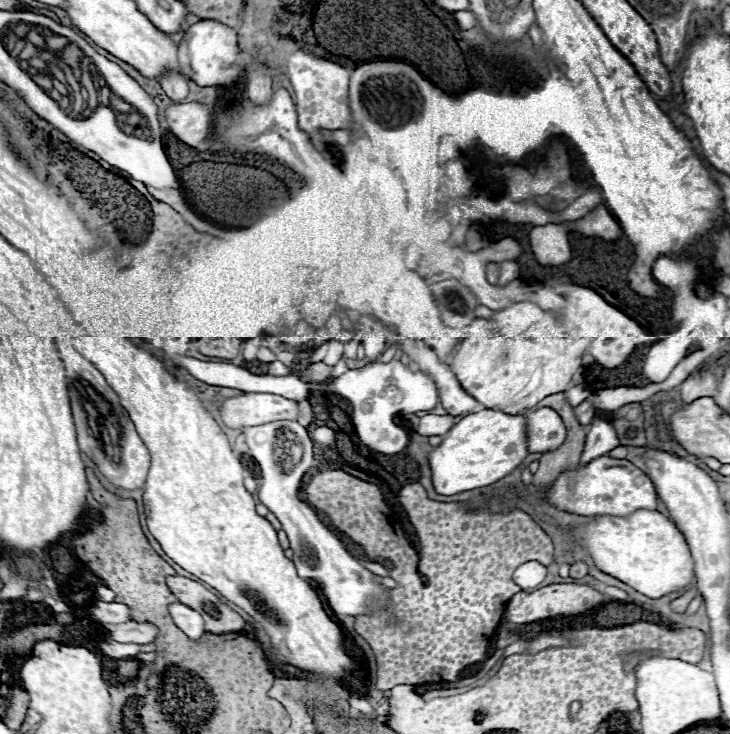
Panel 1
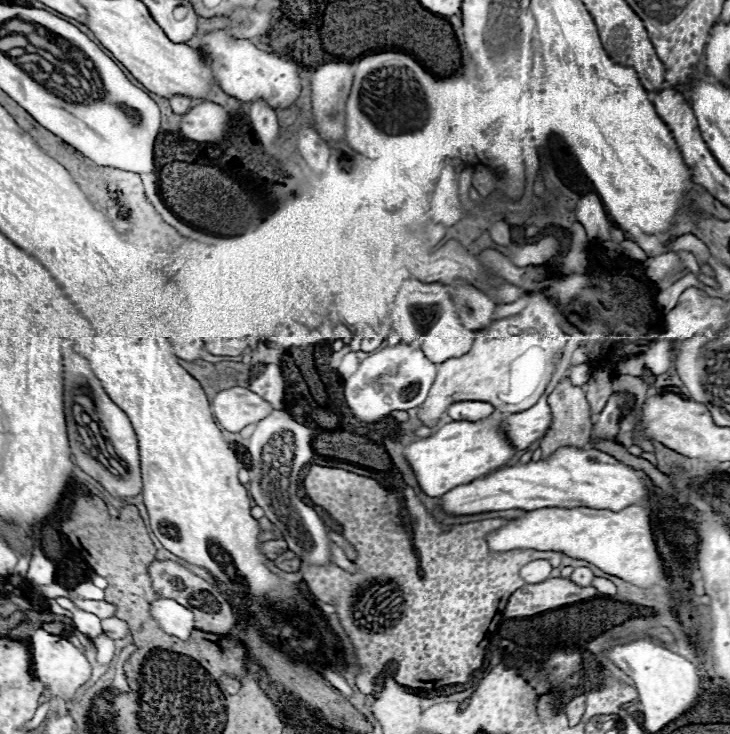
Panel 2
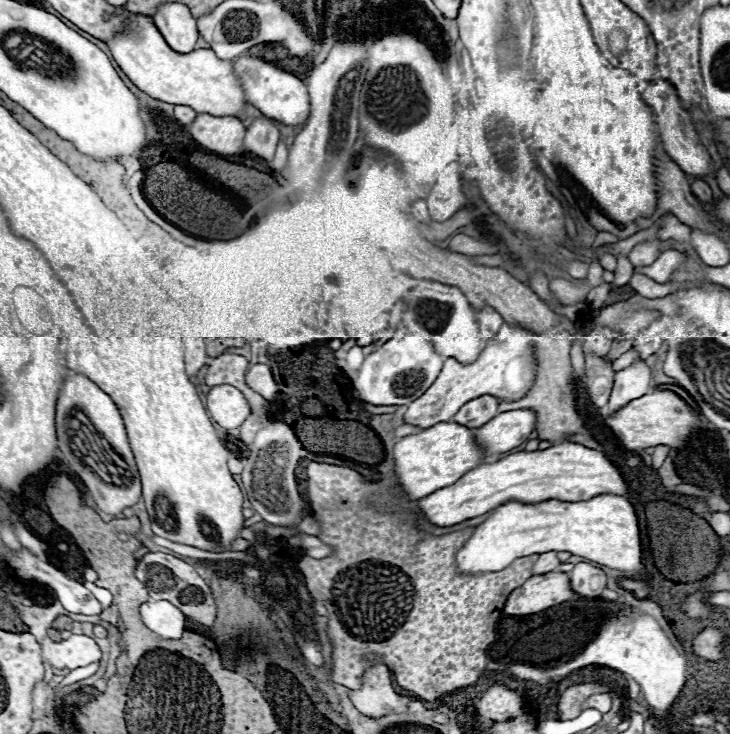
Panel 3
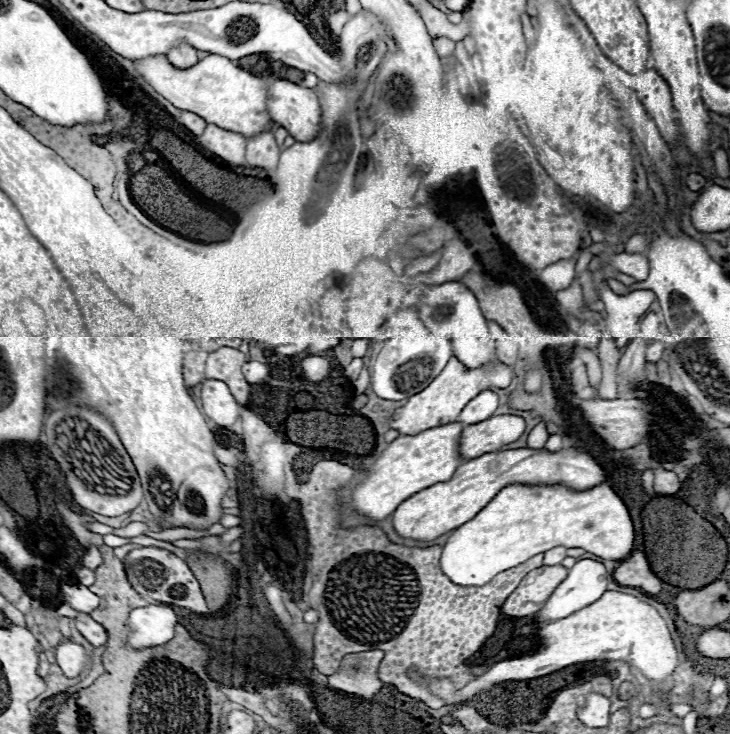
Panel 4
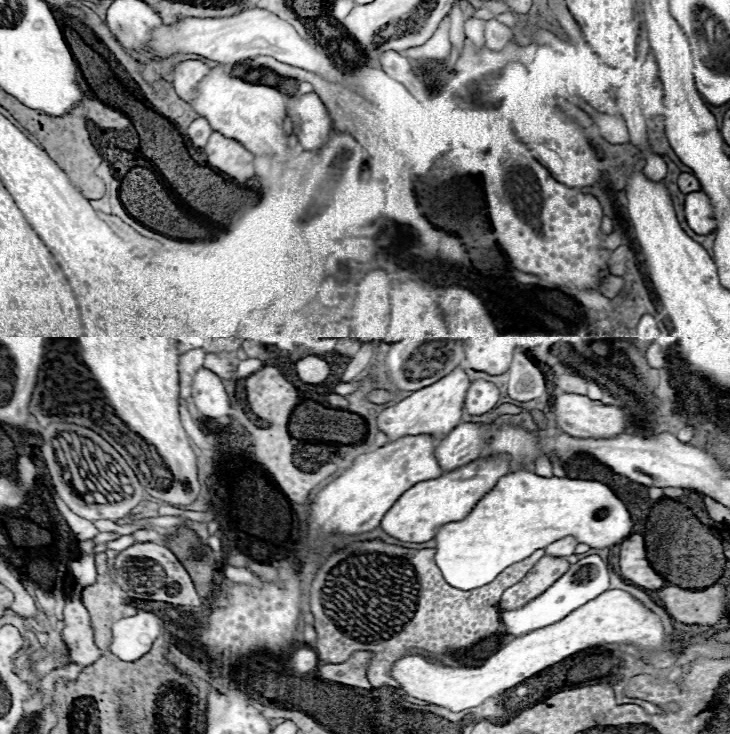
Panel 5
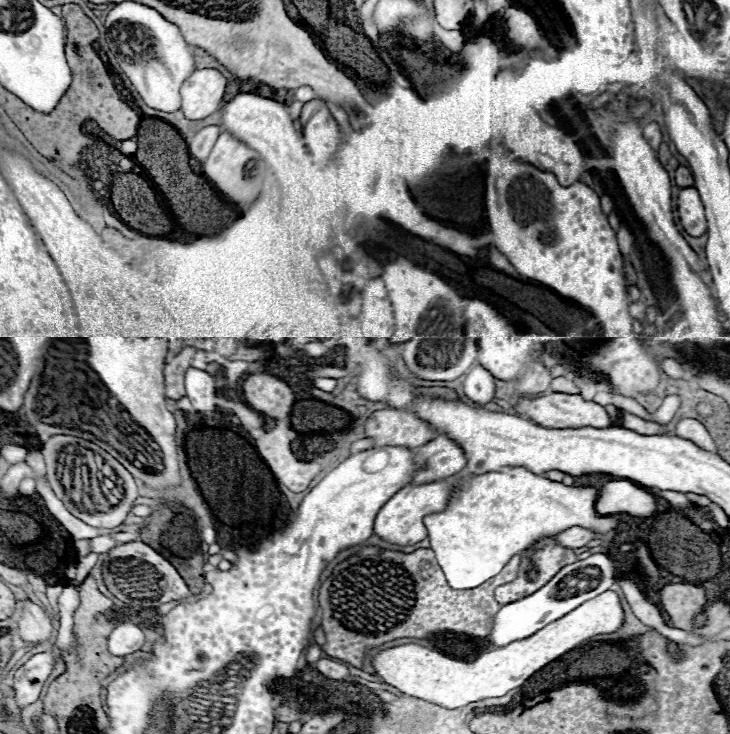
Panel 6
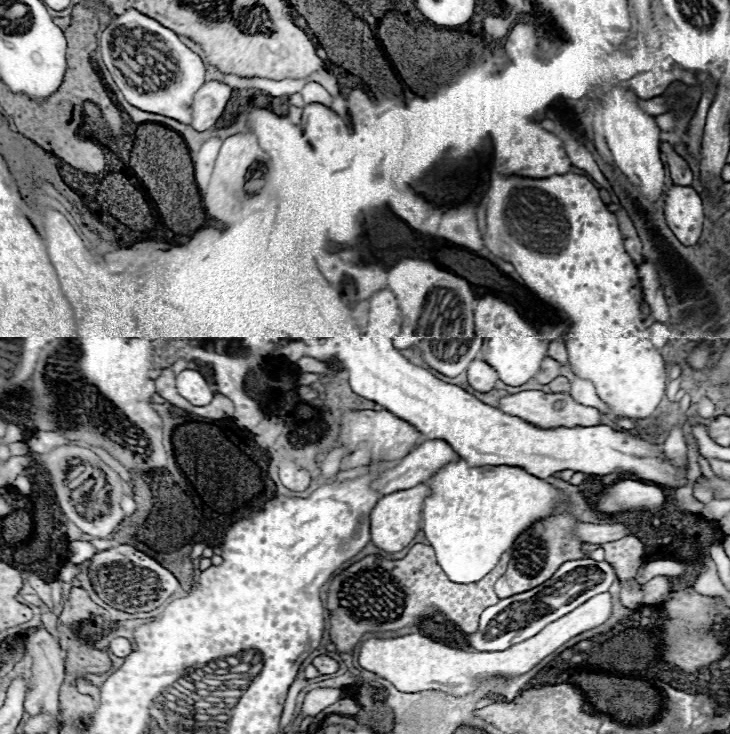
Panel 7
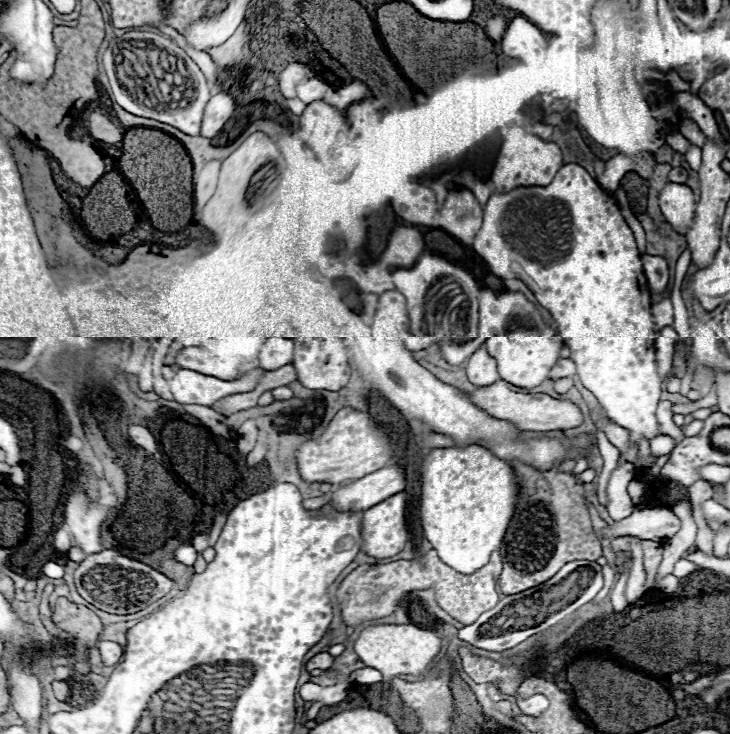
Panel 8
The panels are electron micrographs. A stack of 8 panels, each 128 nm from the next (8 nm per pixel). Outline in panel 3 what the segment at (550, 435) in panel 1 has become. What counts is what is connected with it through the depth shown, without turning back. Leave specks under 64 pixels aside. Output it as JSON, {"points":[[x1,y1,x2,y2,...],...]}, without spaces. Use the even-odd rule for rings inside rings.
{"points":[[510,410,494,416,490,422,476,428,474,434,486,454,502,454,526,442,534,428,534,410]]}

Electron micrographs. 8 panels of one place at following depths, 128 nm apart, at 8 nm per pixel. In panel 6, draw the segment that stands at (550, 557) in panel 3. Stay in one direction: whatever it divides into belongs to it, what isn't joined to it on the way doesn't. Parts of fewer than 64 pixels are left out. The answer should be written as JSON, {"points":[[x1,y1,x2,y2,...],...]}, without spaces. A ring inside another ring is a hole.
{"points":[[574,526,574,528,568,528,568,530,560,532,556,536,556,542,560,542,560,546,564,546,564,548,572,548,574,550,574,548,586,546,590,540,596,540,596,538,600,538,600,536,590,532,590,530,586,530,586,528]]}

